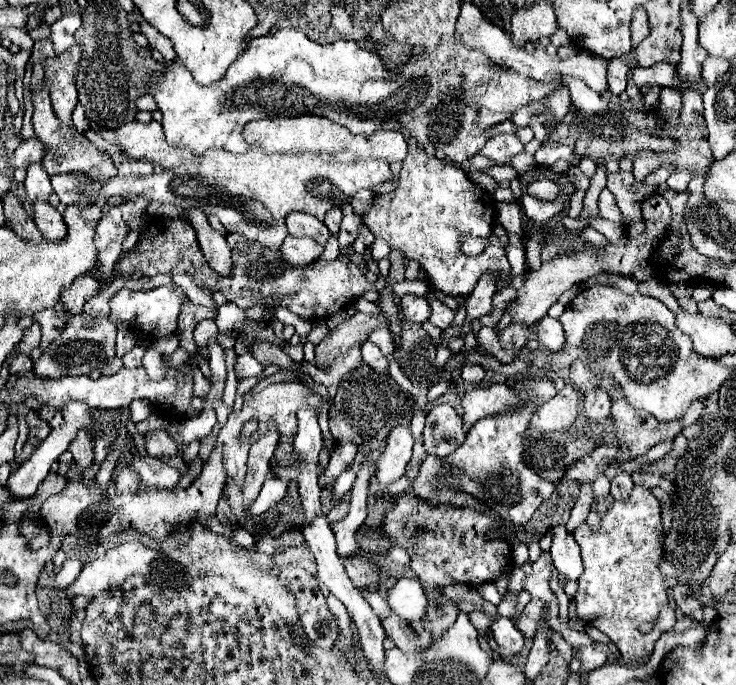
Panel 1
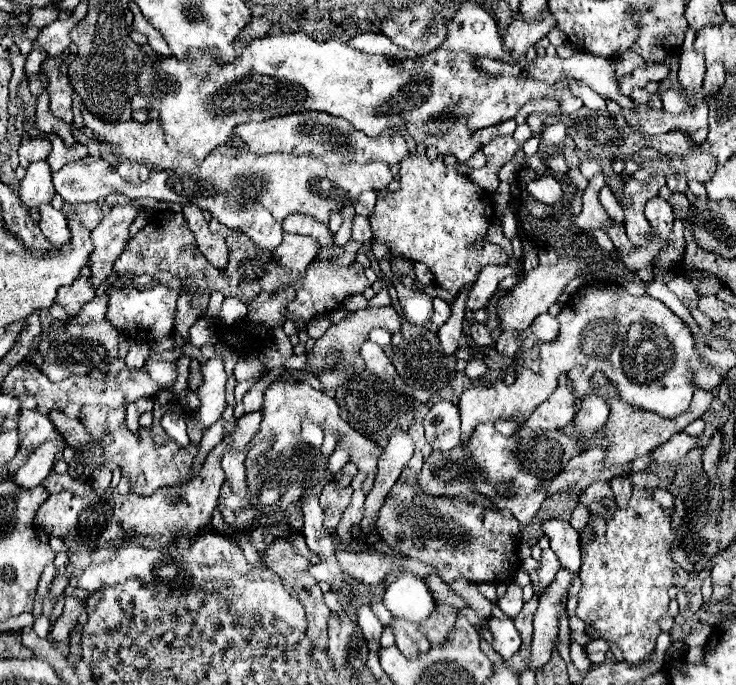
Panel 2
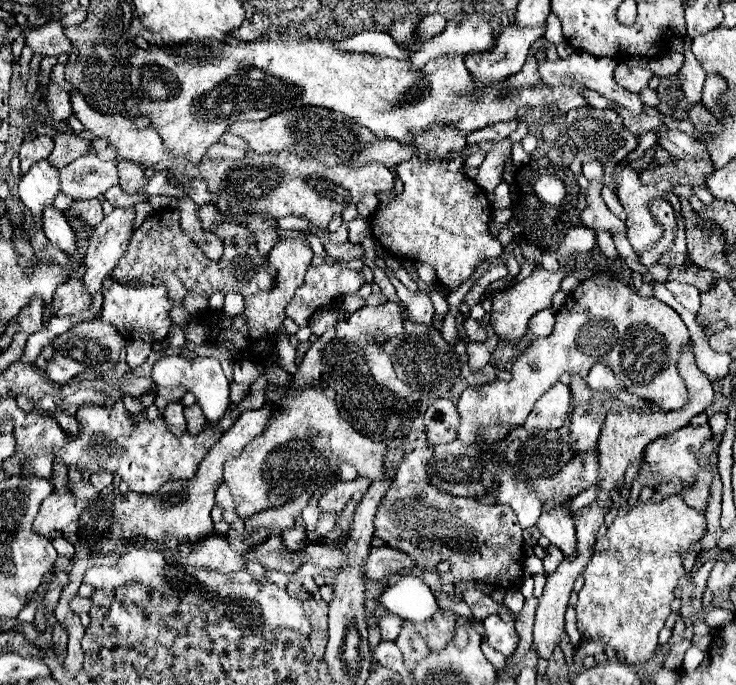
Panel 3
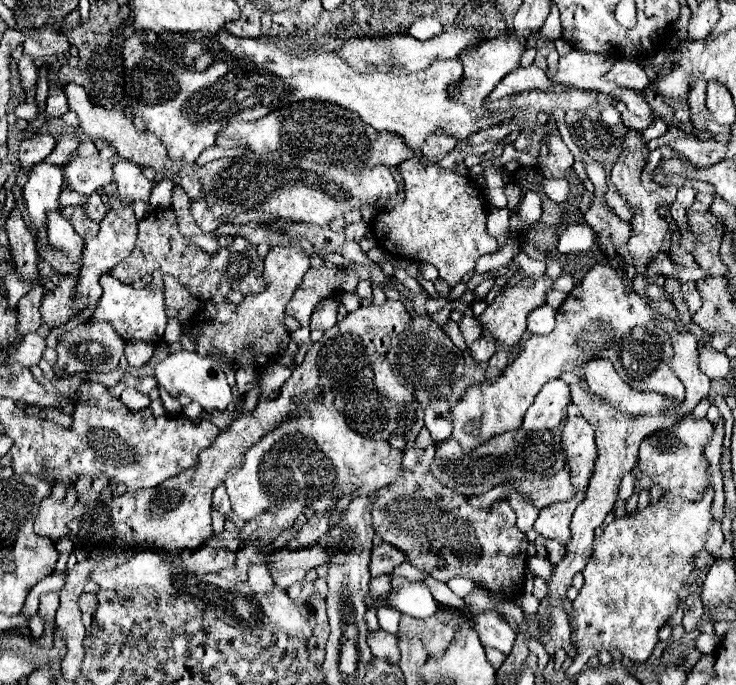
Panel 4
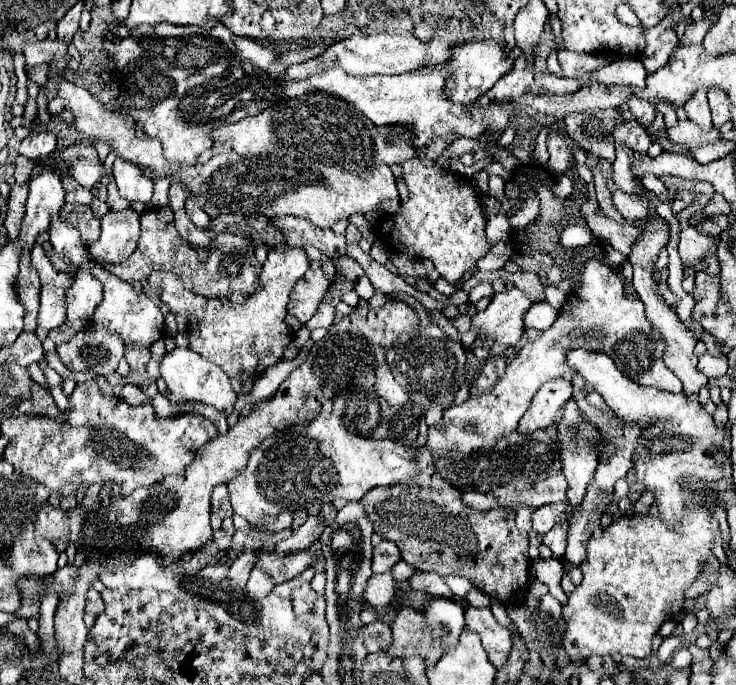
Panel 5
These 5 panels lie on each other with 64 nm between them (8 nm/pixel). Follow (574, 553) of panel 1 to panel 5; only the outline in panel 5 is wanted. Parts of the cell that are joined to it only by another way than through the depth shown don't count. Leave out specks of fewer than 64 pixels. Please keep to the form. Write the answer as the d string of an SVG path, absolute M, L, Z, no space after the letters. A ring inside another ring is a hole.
M554 503L540 506L532 512L532 528L540 534L546 534L554 524L560 520L562 512L566 510L566 503Z

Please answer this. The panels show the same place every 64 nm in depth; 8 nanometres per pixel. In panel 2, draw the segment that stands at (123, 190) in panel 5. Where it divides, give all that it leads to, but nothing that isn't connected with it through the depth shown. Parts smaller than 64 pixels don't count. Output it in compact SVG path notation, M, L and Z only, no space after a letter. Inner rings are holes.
M122 162L116 168L120 172L120 176L128 182L140 182L146 180L150 174L150 168L146 164L138 164L138 162Z

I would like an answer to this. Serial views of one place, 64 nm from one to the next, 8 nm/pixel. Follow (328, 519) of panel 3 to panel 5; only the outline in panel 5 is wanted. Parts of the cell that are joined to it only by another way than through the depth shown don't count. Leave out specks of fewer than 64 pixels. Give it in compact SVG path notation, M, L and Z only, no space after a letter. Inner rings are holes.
M310 516L300 528L296 528L296 532L294 532L292 538L278 542L276 548L274 548L274 552L276 554L294 554L294 552L306 550L312 542L316 542L320 538L322 530L324 530L324 524L320 522L320 518Z

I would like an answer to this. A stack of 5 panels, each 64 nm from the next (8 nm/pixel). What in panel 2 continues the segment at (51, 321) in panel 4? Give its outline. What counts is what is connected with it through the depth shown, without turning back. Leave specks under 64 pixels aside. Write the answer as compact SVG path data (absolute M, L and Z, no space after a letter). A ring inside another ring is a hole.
M76 278L70 286L58 288L56 304L60 304L68 316L76 316L84 304L88 304L94 298L94 288L90 286L88 278Z

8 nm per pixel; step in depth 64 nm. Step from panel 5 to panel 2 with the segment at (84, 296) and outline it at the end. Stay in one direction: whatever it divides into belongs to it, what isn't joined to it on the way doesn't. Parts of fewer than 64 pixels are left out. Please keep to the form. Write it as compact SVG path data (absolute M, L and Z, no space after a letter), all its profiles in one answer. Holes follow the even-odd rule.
M114 206L110 214L104 216L98 228L92 230L94 250L90 254L90 284L98 288L110 274L114 262L124 252L126 242L130 240L130 224L136 218L136 206Z

